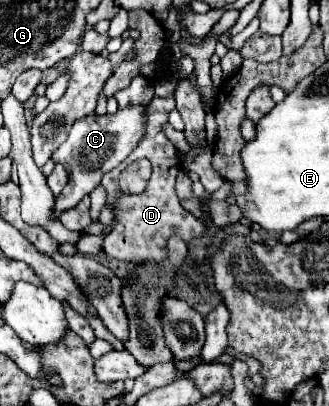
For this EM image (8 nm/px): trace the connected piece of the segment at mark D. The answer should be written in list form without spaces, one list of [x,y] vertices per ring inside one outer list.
[[[153,98],[149,102],[149,108],[145,108],[145,136],[139,140],[137,148],[111,172],[105,176],[119,176],[121,170],[125,170],[125,162],[133,162],[139,158],[147,158],[153,164],[153,174],[147,184],[147,190],[141,196],[123,196],[115,208],[117,224],[113,228],[113,234],[107,234],[103,240],[103,250],[109,258],[127,260],[133,264],[141,262],[163,262],[167,256],[167,240],[175,234],[179,234],[187,244],[191,244],[195,238],[203,238],[207,228],[201,220],[197,220],[191,212],[187,212],[175,194],[175,178],[181,168],[179,156],[175,146],[163,136],[161,126],[167,122],[169,112],[175,108],[173,98]]]

